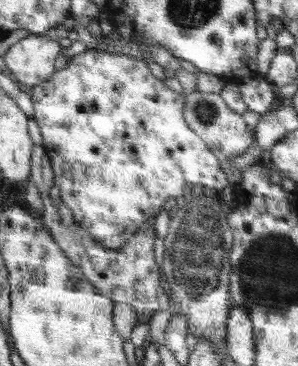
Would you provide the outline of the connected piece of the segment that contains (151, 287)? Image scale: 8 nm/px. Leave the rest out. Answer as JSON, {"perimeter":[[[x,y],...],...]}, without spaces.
{"perimeter":[[[43,145],[32,148],[30,181],[38,188],[43,202],[43,224],[50,230],[56,244],[62,248],[66,257],[77,265],[90,284],[106,297],[118,303],[126,303],[136,310],[138,323],[148,323],[160,310],[168,310],[169,298],[160,286],[158,264],[154,255],[156,231],[154,225],[144,221],[140,229],[132,236],[122,249],[108,249],[94,241],[86,229],[80,225],[64,225],[58,211],[53,207],[50,191],[53,185],[53,169],[47,149]]]}

